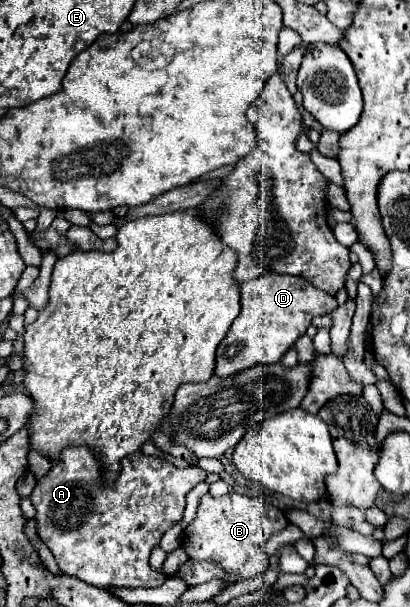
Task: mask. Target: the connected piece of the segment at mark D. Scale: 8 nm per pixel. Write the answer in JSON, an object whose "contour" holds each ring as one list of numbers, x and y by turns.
{"contour":[[262,274,240,286,242,312,230,326,226,338,216,350,214,376,226,378,256,364,280,362,284,352,306,332,310,320,320,314,330,314,338,302,334,296,320,292,302,276]]}

